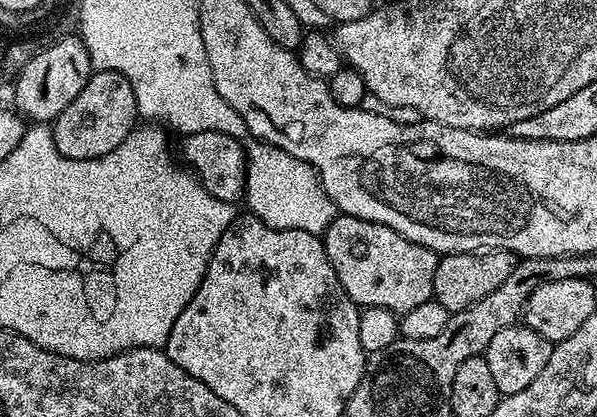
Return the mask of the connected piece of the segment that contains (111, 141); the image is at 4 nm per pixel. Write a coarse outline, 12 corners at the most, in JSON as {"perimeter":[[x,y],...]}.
{"perimeter":[[91,72],[52,122],[77,161],[124,143],[138,120],[132,83]]}

